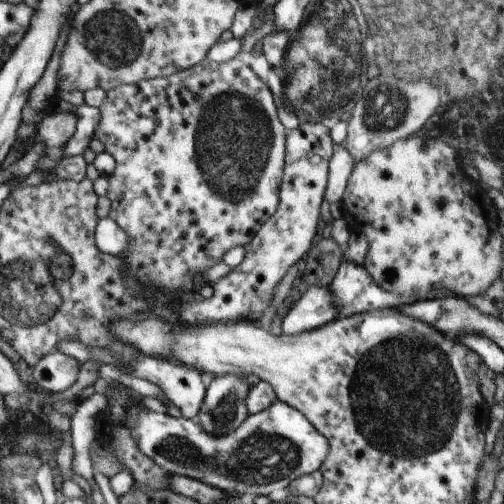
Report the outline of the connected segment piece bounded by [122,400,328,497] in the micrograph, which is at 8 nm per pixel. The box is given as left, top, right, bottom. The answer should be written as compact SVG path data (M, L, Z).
M279 400L262 411L251 413L237 429L224 435L212 435L204 431L197 419L174 418L168 413L149 411L131 415L125 412L122 417L126 427L134 435L139 450L155 461L157 466L163 467L163 470L171 475L189 477L209 485L214 490L219 489L231 495L267 497L274 489L283 490L295 477L317 470L328 451L325 437L321 436L300 412Z

